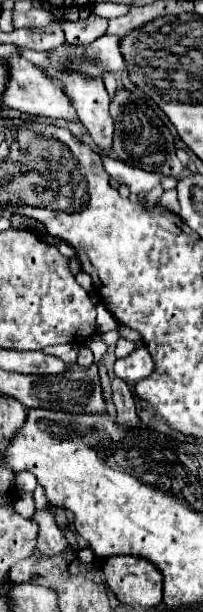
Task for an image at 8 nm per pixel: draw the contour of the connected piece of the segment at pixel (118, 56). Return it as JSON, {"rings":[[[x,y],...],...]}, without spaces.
{"rings":[[[101,36],[99,40],[87,44],[87,46],[77,46],[75,50],[71,48],[63,52],[53,50],[51,58],[71,62],[75,70],[83,70],[87,76],[103,76],[103,72],[119,70],[125,66],[123,54],[121,54],[121,36]]]}

